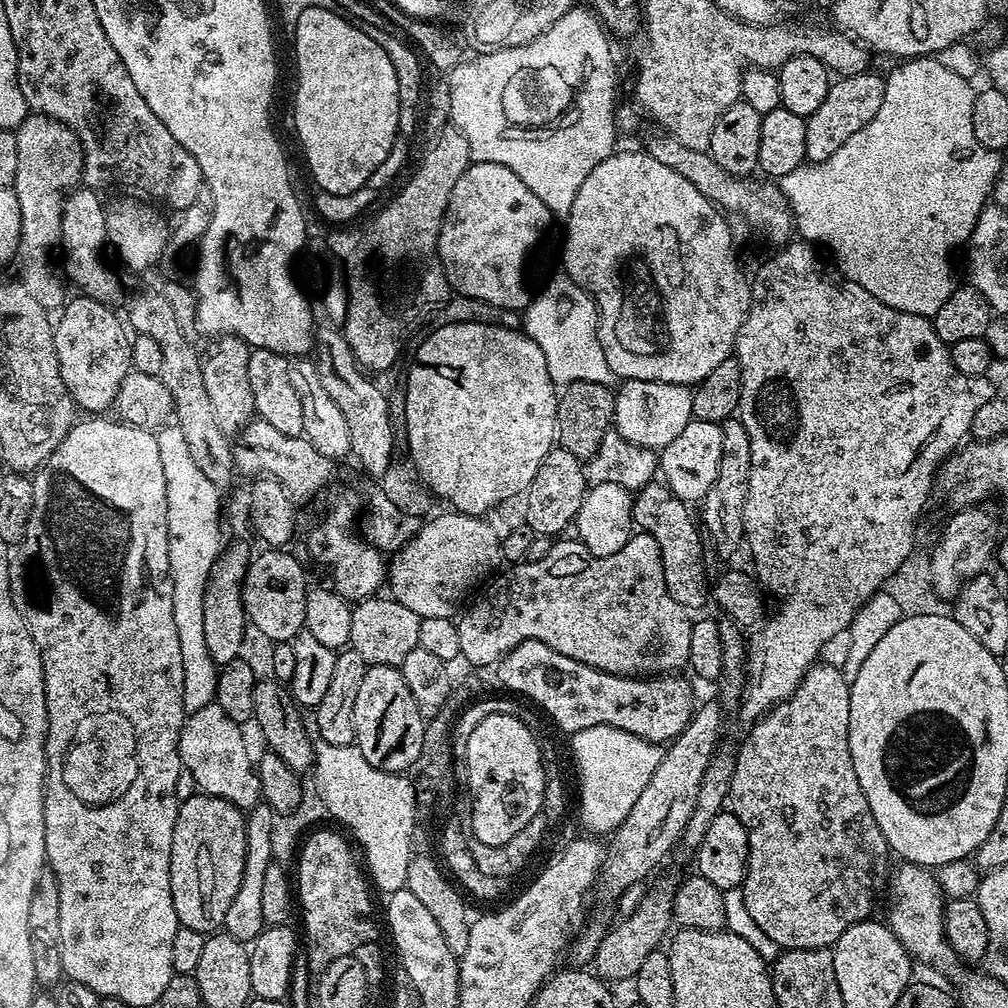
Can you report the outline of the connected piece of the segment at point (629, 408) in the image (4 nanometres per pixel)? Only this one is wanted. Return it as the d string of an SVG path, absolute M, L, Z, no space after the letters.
M641 380L638 384L640 404L632 404L633 385L631 383L621 383L619 388L615 393L614 428L615 431L622 434L622 438L626 438L628 442L634 442L634 446L661 450L673 442L674 438L678 437L678 434L694 419L692 415L694 392L687 384L667 384L666 382Z

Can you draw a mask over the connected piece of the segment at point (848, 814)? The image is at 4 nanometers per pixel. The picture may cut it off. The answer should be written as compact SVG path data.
M817 662L808 669L802 678L798 690L790 694L781 704L775 704L764 716L751 725L748 737L739 741L736 754L736 765L728 800L730 810L746 826L748 835L748 869L744 875L742 891L746 910L750 912L754 923L781 950L797 948L810 950L811 948L831 948L841 934L850 926L869 919L873 915L872 907L876 904L876 895L885 891L890 880L888 856L890 849L874 814L870 810L870 802L866 802L866 794L862 794L862 786L858 782L858 774L854 774L854 758L850 758L850 682L844 677L843 671L832 664Z

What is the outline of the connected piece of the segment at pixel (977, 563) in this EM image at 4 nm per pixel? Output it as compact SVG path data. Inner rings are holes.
M973 506L961 508L951 513L944 534L936 546L931 547L930 578L933 588L945 602L955 601L960 591L970 583L975 576L981 575L988 563L993 563L994 553L998 548L996 536L996 516L987 512L987 507Z

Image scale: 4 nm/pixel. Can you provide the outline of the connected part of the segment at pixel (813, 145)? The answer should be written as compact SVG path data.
M875 70L859 72L853 76L840 76L836 81L829 83L828 93L822 101L822 106L814 110L806 118L806 157L811 163L821 164L846 138L858 134L878 109L882 106L882 98L886 94L885 77L879 76Z

